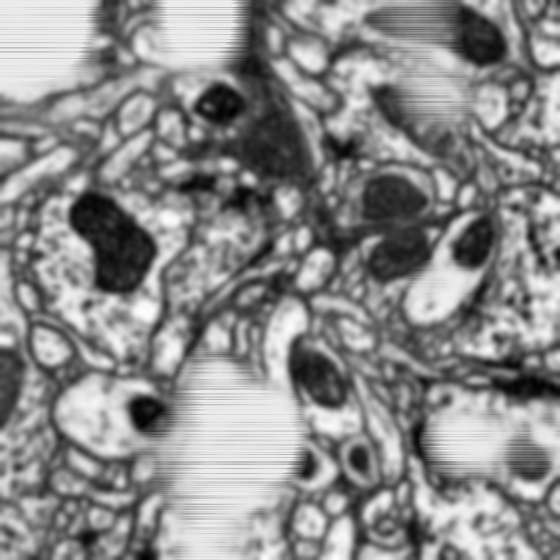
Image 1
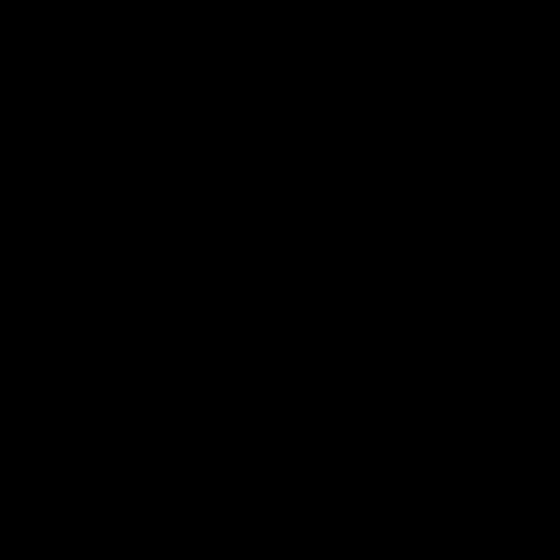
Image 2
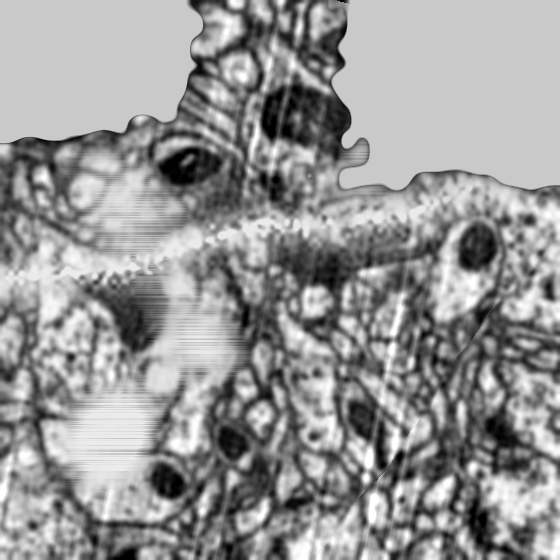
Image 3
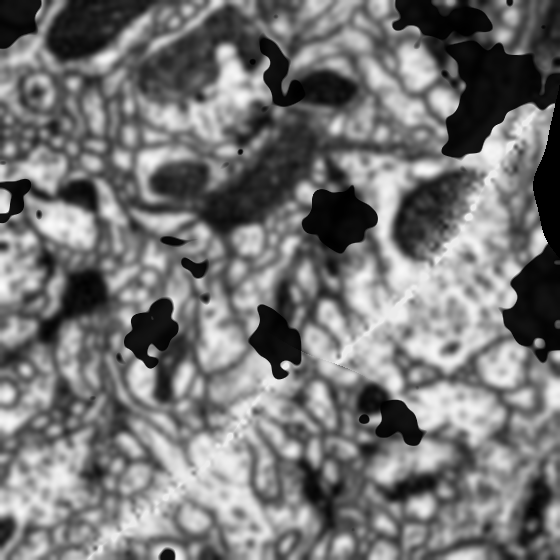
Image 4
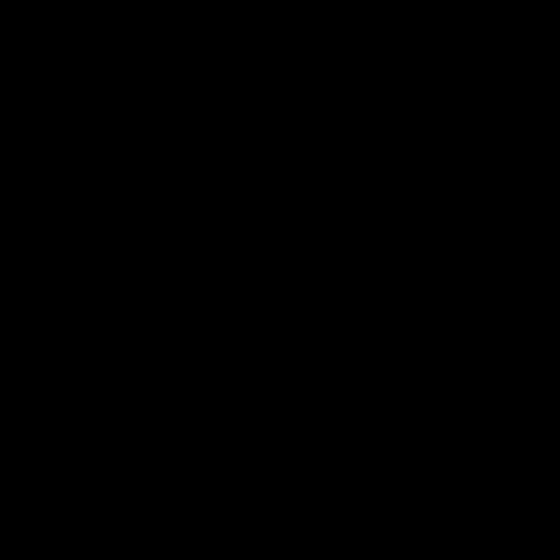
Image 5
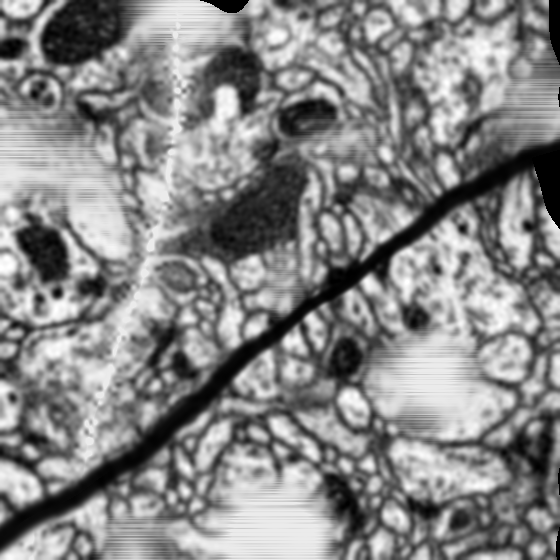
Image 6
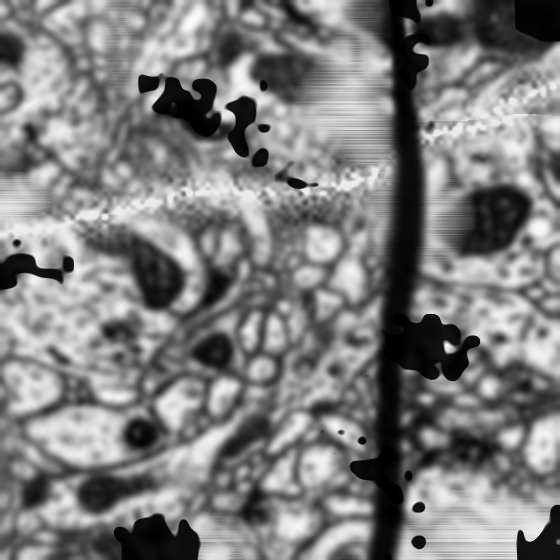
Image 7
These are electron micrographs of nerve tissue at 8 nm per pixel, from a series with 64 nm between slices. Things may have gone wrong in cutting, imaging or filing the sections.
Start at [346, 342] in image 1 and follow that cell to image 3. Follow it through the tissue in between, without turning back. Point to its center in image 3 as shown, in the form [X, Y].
[393, 357]

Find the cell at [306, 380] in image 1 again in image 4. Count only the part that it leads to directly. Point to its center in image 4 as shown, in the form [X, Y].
[157, 378]

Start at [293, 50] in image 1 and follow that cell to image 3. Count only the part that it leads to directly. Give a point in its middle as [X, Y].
[239, 68]

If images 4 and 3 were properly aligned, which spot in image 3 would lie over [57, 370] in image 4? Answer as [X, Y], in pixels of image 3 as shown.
[506, 403]

